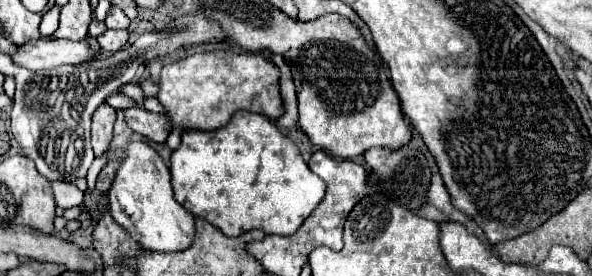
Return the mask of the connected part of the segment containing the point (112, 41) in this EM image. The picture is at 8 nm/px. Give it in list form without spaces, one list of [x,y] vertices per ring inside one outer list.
[[[107,29],[103,35],[97,37],[99,45],[103,51],[119,51],[125,43],[127,43],[127,31],[113,31],[113,29]]]

